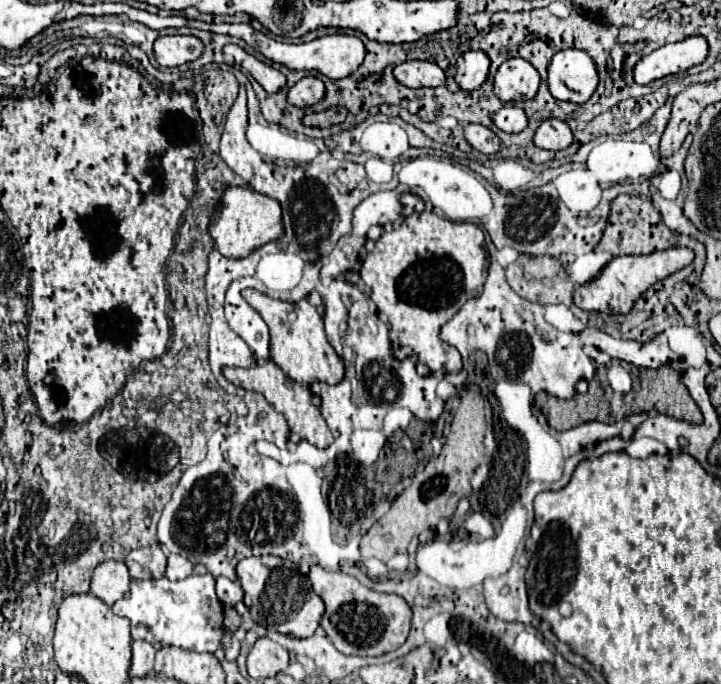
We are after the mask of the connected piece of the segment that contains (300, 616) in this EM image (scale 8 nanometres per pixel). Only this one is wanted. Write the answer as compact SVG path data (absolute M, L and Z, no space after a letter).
M250 556L238 562L236 576L244 590L244 604L248 606L256 624L264 626L266 622L266 628L274 628L276 632L292 638L308 638L320 626L320 618L324 614L324 602L314 594L310 580L304 574L300 574L296 568L290 568L288 560L282 560L278 556Z

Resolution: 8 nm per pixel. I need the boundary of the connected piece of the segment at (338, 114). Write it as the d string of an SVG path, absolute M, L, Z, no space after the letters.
M328 108L324 112L312 112L304 116L304 126L316 126L316 128L328 128L334 124L342 124L348 116L346 108Z

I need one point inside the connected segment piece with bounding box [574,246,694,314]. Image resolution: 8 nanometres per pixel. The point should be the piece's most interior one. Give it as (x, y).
(626, 278)

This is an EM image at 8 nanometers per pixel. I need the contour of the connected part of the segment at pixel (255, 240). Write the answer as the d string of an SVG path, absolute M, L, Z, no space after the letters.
M226 188L220 198L220 206L214 214L214 220L210 222L210 234L216 242L216 248L224 256L244 258L252 254L256 248L272 240L278 240L284 234L280 204L274 198L254 192L252 188Z

